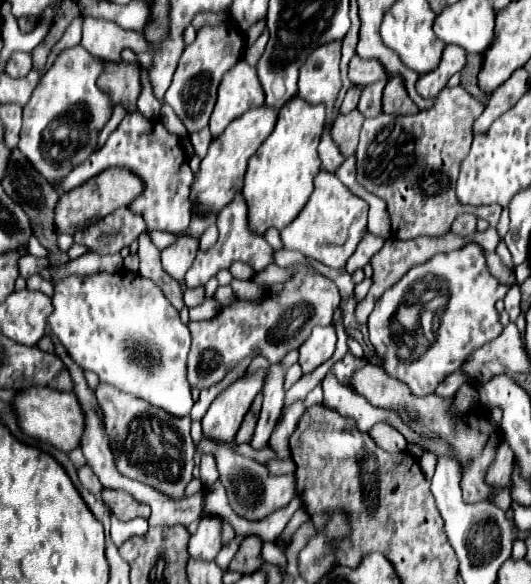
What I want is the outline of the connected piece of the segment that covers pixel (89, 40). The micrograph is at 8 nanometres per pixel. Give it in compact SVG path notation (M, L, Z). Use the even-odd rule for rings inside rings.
M85 18L83 20L83 40L81 46L89 50L93 56L101 56L118 62L123 48L131 48L133 52L149 52L153 54L153 48L143 32L133 32L117 26L115 22L97 20L97 18Z

